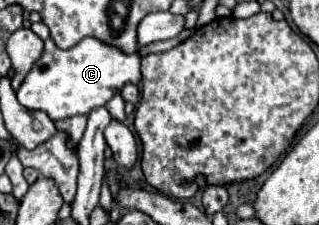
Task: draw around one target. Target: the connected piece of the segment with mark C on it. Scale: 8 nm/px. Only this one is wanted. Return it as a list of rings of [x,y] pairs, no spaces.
[[[51,38],[45,40],[41,58],[33,64],[17,90],[17,100],[29,110],[45,112],[53,122],[77,114],[89,114],[97,106],[105,106],[125,84],[139,84],[139,54],[123,54],[115,46],[107,46],[95,38],[83,38],[71,50],[59,50]]]

